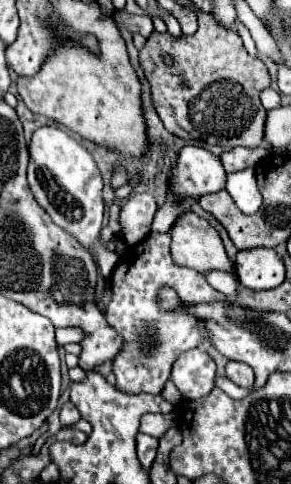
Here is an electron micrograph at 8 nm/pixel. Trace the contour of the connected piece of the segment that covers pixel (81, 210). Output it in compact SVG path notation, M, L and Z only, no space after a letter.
M58 127L36 129L28 151L30 151L28 183L34 193L34 199L58 227L64 227L86 249L94 249L98 253L100 273L105 279L109 279L120 261L120 256L115 251L104 249L98 243L102 229L102 213L104 213L104 199L102 199L104 183L90 151Z

